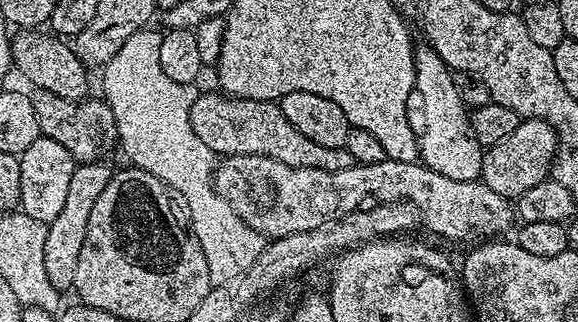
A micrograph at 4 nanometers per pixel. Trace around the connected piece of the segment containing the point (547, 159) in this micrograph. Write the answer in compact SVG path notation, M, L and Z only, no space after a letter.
M536 117L520 120L518 127L508 137L486 146L481 178L483 185L489 187L489 191L497 191L497 195L508 199L525 195L529 187L537 187L537 183L550 178L551 165L555 162L558 146L559 140L549 123Z

